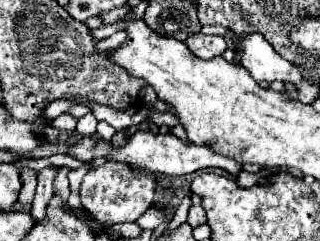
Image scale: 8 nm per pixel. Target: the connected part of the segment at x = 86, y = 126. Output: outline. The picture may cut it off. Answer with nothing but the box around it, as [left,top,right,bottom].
[79,113,97,136]

